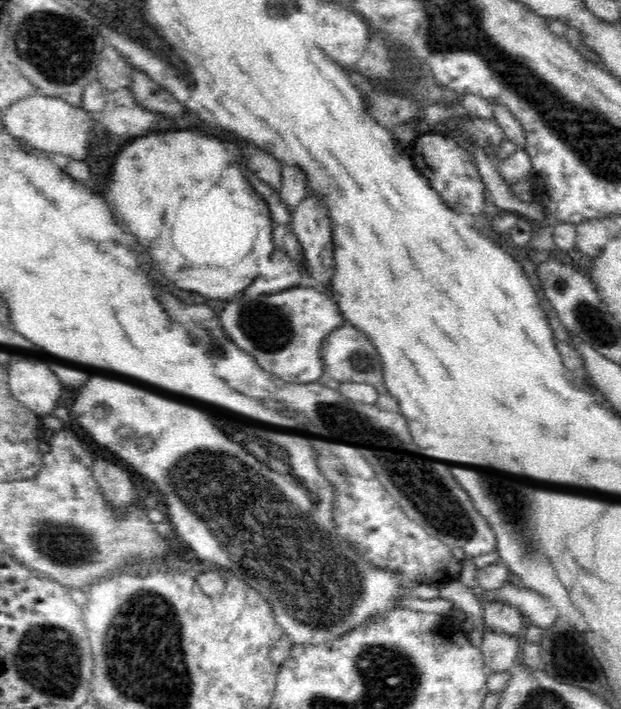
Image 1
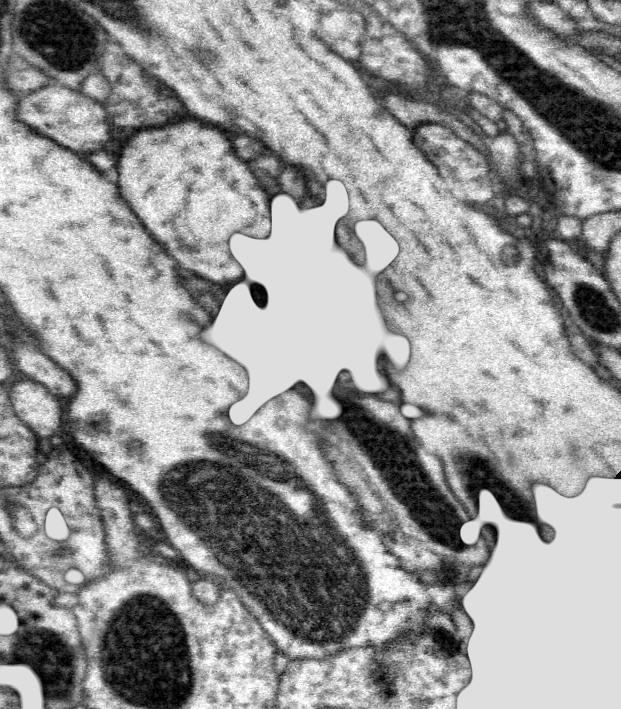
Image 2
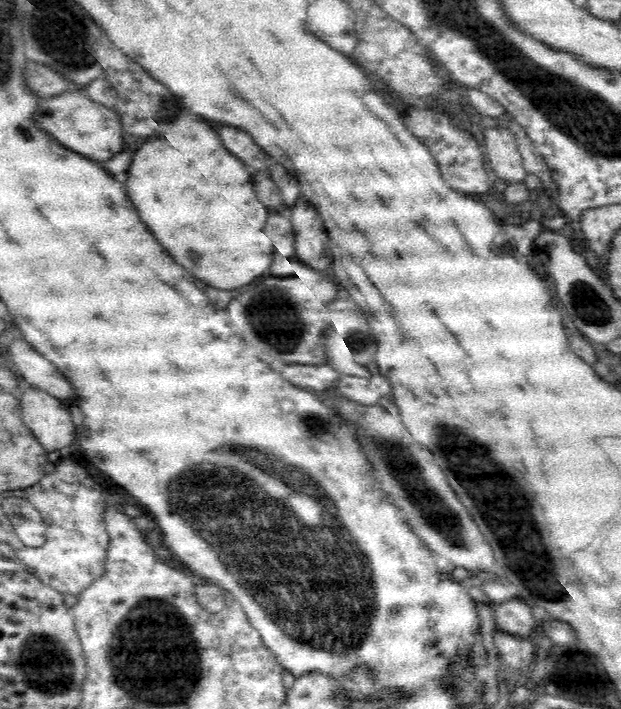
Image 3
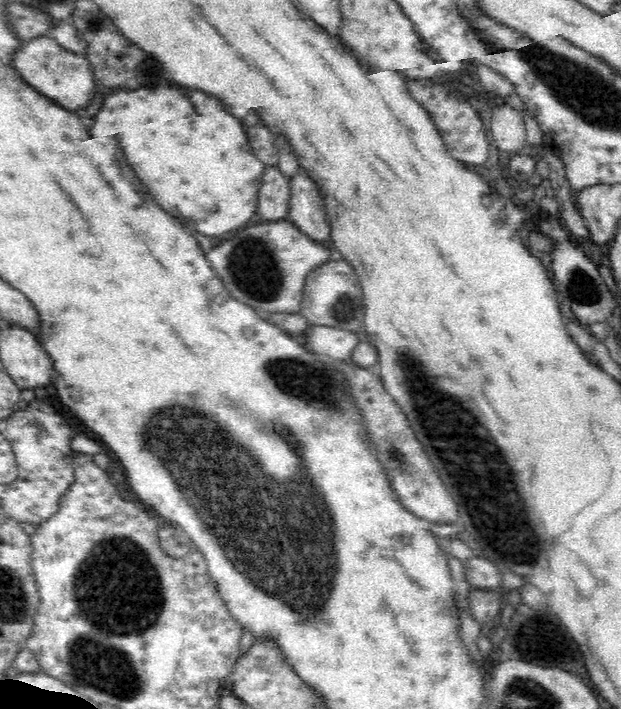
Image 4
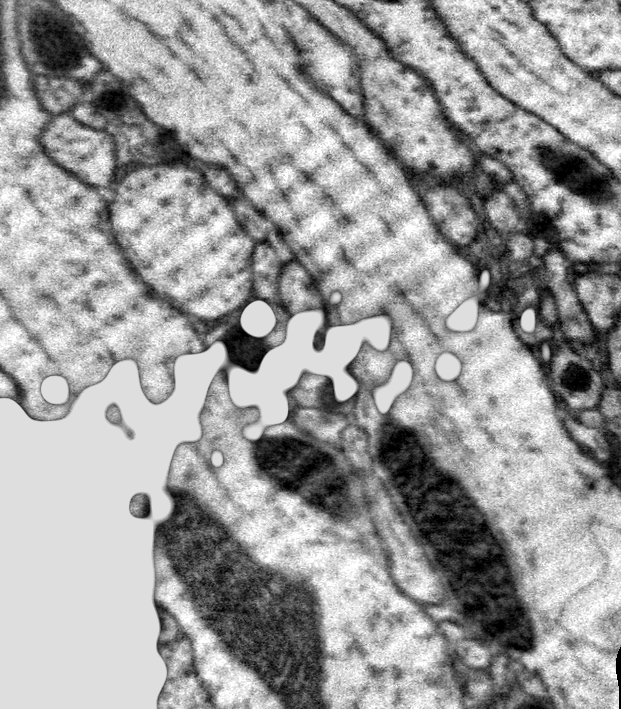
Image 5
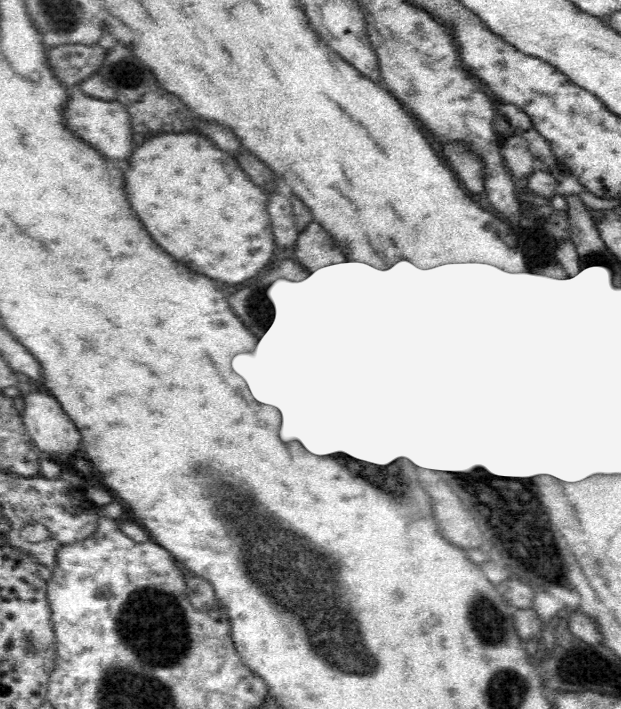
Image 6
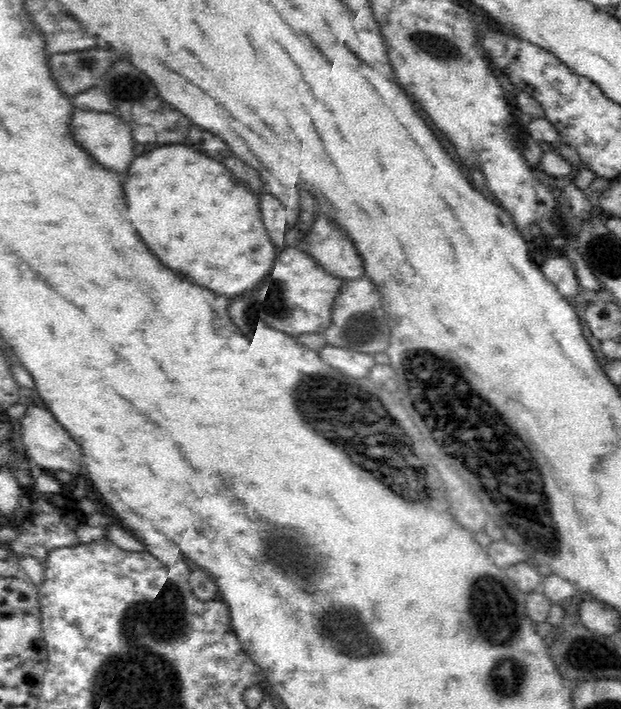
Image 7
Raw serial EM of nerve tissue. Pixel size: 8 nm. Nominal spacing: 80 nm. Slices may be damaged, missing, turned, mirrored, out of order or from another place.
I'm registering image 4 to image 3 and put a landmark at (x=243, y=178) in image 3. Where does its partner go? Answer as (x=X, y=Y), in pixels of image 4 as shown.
(x=243, y=139)

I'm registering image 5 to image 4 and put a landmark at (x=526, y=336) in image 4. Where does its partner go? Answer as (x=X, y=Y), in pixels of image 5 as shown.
(x=517, y=422)

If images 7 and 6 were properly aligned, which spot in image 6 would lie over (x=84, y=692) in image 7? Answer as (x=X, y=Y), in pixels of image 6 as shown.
(x=88, y=680)

